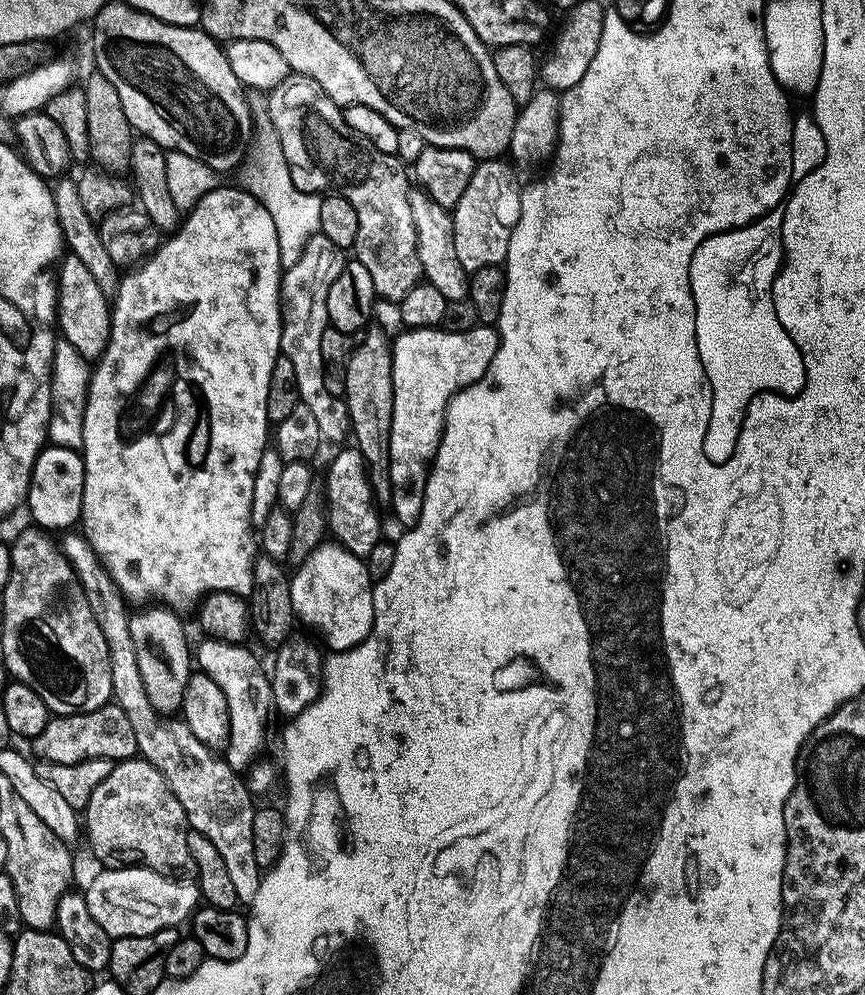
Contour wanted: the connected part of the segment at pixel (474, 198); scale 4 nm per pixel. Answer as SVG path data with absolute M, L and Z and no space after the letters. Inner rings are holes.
M503 159L479 161L470 178L470 186L458 198L456 207L451 209L454 230L454 251L464 271L471 274L483 268L503 265L513 226L520 217L521 181L516 181L511 163L503 164ZM512 167L512 168L511 168Z

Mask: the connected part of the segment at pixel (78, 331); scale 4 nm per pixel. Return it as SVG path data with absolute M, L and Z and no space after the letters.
M71 254L65 255L59 261L54 272L54 279L58 289L56 293L56 323L59 335L66 342L70 342L70 346L74 346L74 350L78 350L78 354L82 354L85 360L89 362L99 360L106 348L112 325L109 293L104 292L102 286L98 286L98 282L94 282L94 274L90 274L90 269L79 258Z

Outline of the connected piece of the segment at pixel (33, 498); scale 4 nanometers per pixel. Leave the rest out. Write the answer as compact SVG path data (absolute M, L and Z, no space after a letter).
M57 444L46 446L38 454L34 462L34 470L30 474L28 483L28 495L26 497L26 509L32 515L31 523L44 530L50 528L68 528L80 524L82 514L82 502L84 501L84 457L77 449L63 448Z

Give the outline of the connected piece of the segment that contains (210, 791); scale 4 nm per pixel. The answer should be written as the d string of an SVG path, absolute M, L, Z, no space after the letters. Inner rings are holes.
M83 535L66 537L64 544L62 542L62 553L80 580L86 602L90 602L90 610L94 610L98 626L102 626L102 634L110 650L112 700L122 710L122 714L126 714L134 730L134 739L138 741L137 753L147 764L158 769L162 778L166 778L174 798L178 798L186 814L189 829L214 842L230 874L237 901L244 906L251 905L254 894L258 894L261 888L262 875L258 862L254 862L252 827L256 808L252 804L253 793L249 792L241 773L236 772L213 749L198 742L194 734L190 734L190 726L186 726L183 719L162 718L162 713L150 704L150 698L146 698L146 686L142 686L142 674L138 674L138 654L134 651L134 638L130 634L129 601Z

